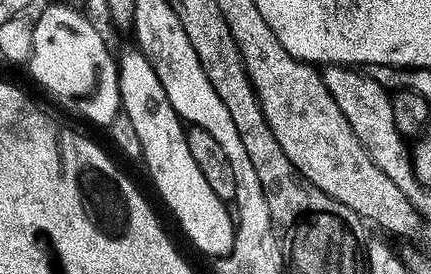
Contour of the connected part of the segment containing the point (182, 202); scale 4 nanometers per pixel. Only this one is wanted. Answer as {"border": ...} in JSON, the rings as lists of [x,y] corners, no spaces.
{"border":[[[130,47],[117,56],[119,98],[121,112],[133,122],[143,147],[142,163],[147,163],[147,172],[160,198],[175,215],[180,230],[191,239],[192,246],[207,256],[222,258],[231,251],[235,241],[236,221],[232,209],[217,198],[217,194],[213,194],[213,186],[205,182],[205,174],[201,174],[201,166],[197,166],[197,158],[193,158],[193,150],[189,150],[187,128],[173,106],[169,106],[169,98],[165,98],[165,86],[161,86],[157,70],[149,66],[149,58],[145,58],[138,47]]]}

